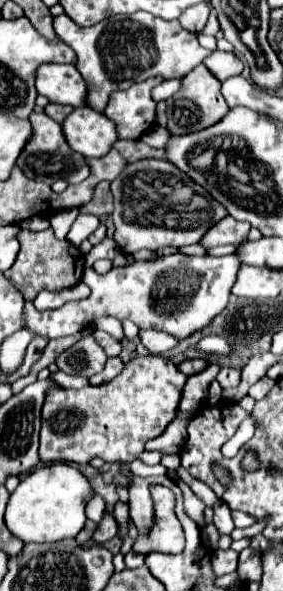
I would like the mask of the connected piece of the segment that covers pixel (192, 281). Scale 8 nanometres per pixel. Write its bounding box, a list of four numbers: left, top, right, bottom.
[24,253,240,341]

